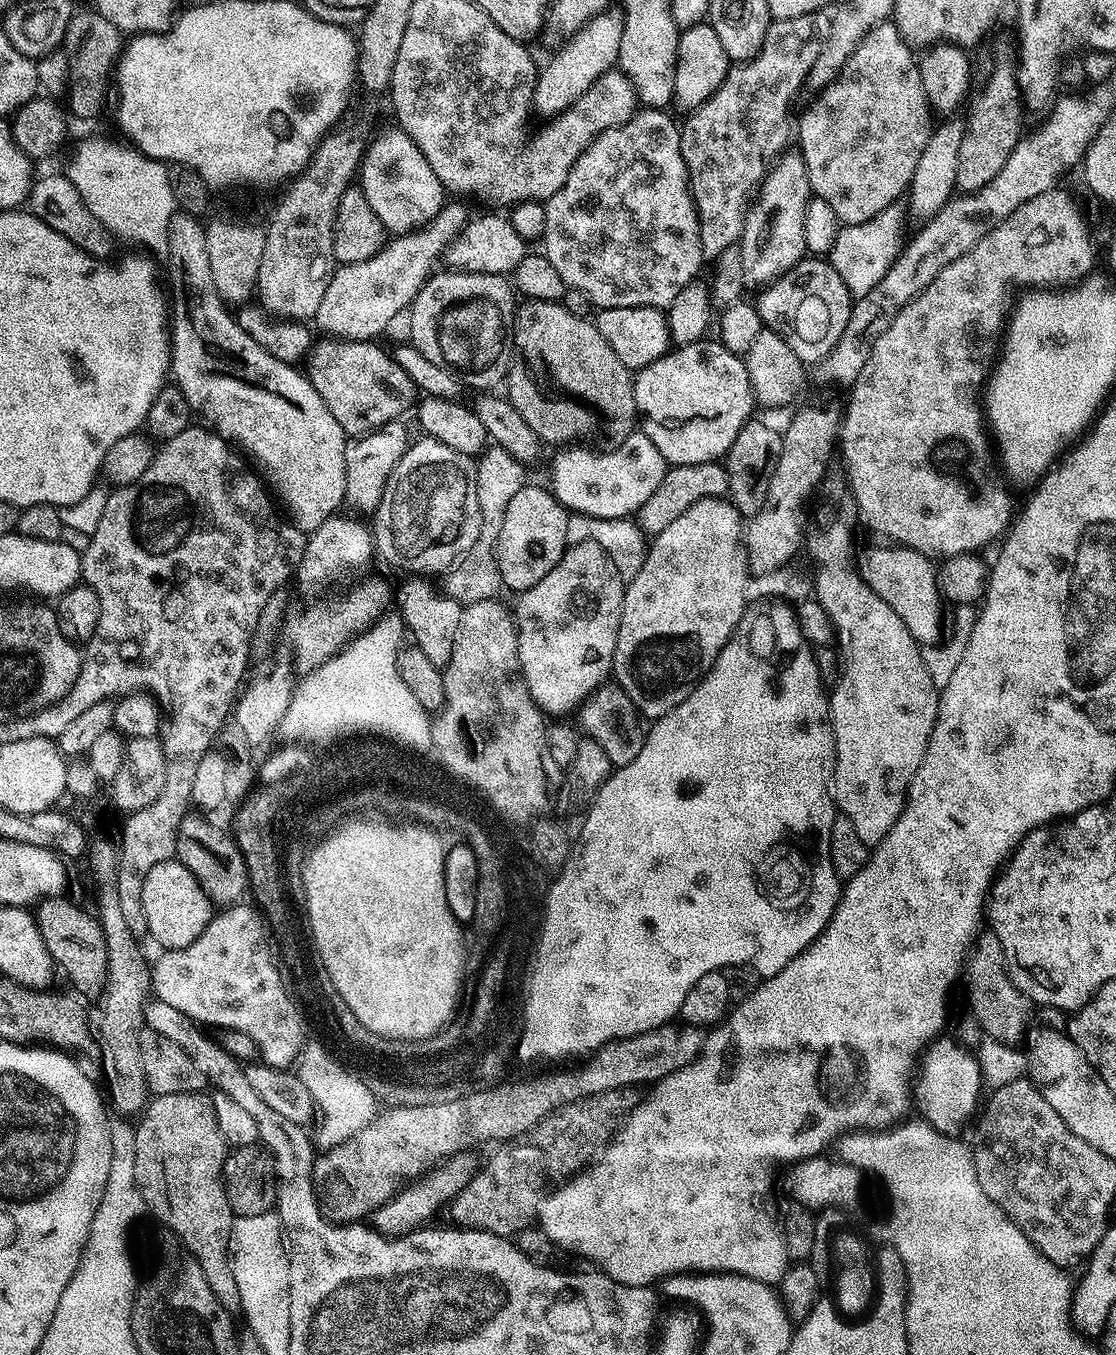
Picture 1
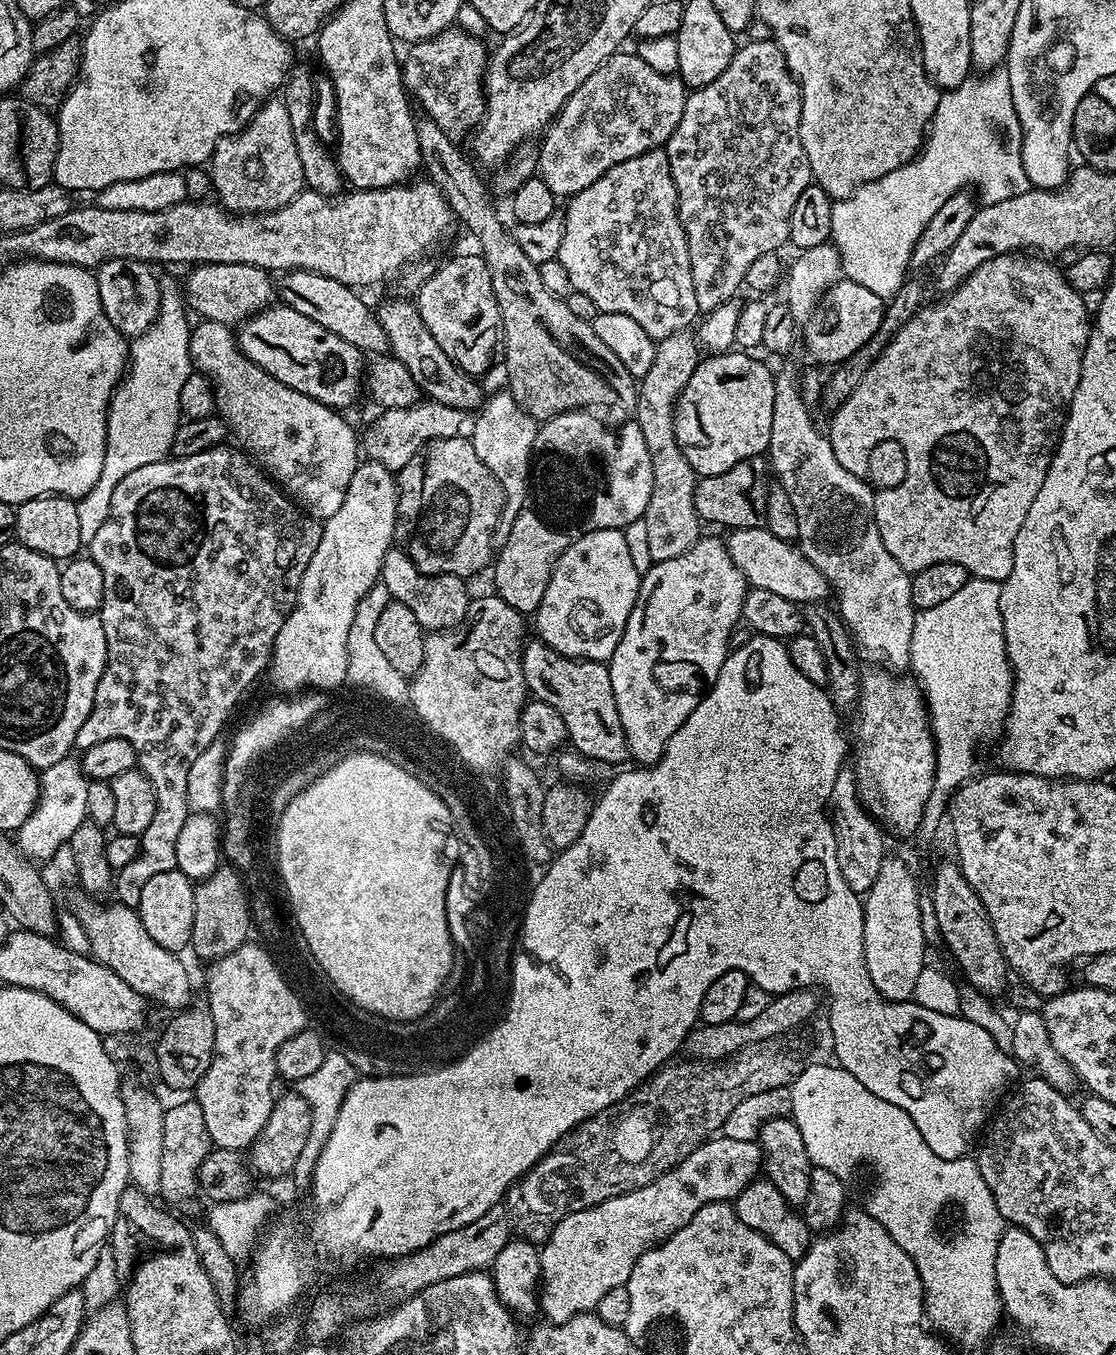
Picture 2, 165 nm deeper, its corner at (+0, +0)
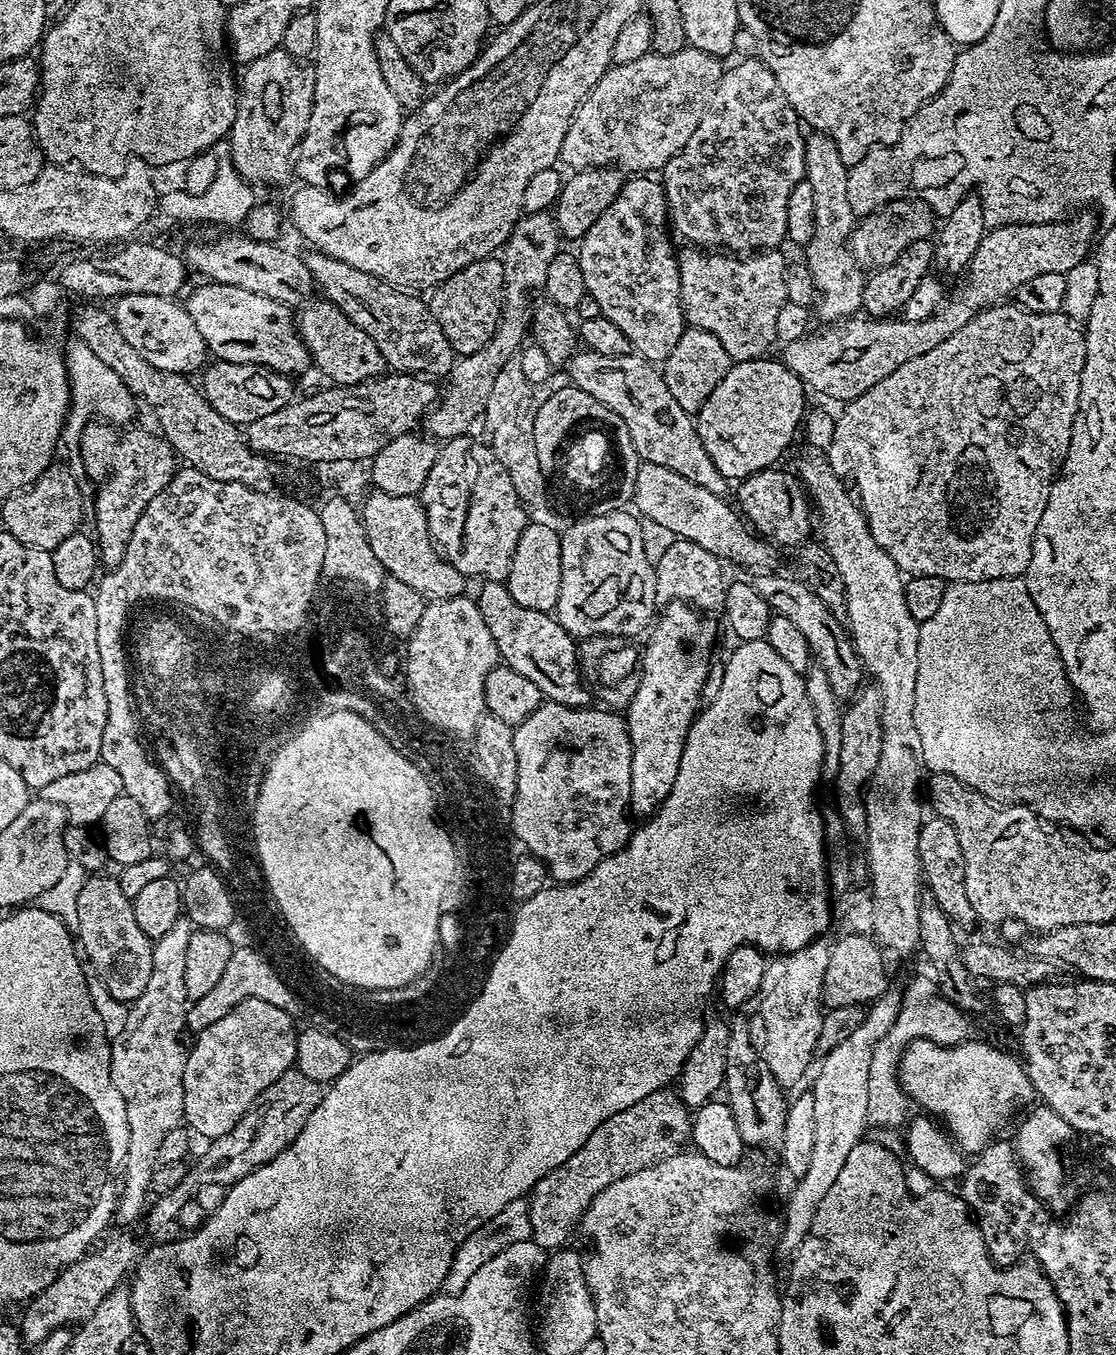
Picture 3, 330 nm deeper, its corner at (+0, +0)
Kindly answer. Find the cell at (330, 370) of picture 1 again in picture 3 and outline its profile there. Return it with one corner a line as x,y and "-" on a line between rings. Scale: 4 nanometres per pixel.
204,282
204,285
186,300
186,307
202,331
211,349
216,350
221,361
229,364
261,364
275,372
297,374
304,372
313,363
312,354
303,339
298,337
298,328
294,323
294,312
283,300
266,298
262,294
254,294
254,290
246,290
242,286
226,286
215,282

